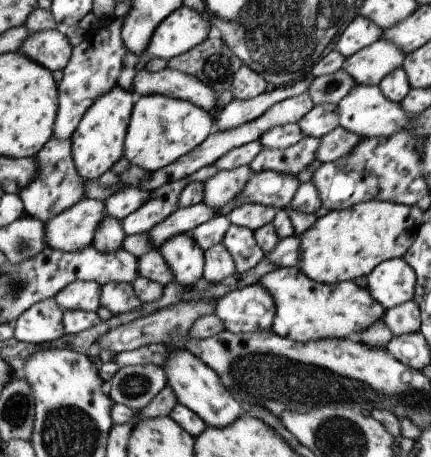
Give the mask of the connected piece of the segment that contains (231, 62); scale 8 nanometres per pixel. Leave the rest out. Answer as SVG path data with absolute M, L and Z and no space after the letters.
M215 34L201 43L167 60L166 67L196 77L217 94L229 90L233 74L241 61L235 57L224 41Z

